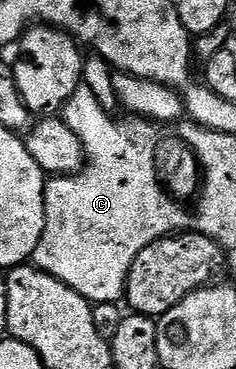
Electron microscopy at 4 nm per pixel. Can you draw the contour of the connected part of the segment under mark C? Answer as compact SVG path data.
M81 86L75 90L64 109L66 125L80 138L86 163L79 172L47 179L44 190L46 221L44 234L32 257L33 267L57 276L91 305L116 304L126 295L126 279L132 262L148 246L166 236L191 227L190 216L183 205L167 192L160 179L160 149L157 123L143 118L118 121L104 112L92 90Z

